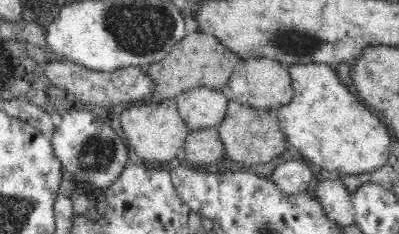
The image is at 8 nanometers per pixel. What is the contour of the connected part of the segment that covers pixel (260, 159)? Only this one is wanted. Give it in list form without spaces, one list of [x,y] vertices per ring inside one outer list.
[[[231,100],[226,117],[218,126],[226,156],[246,166],[261,165],[279,157],[286,149],[287,138],[280,128],[275,108],[257,108]]]

